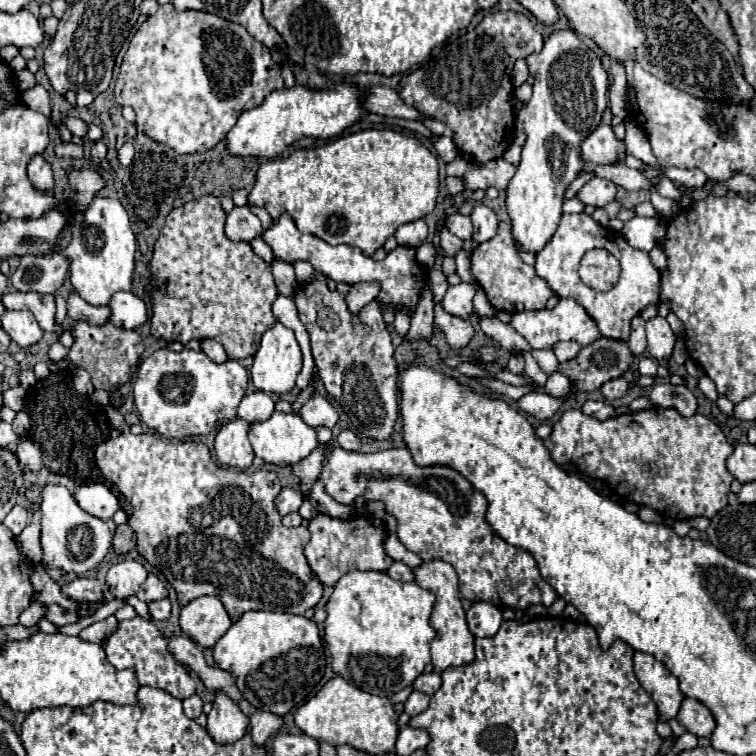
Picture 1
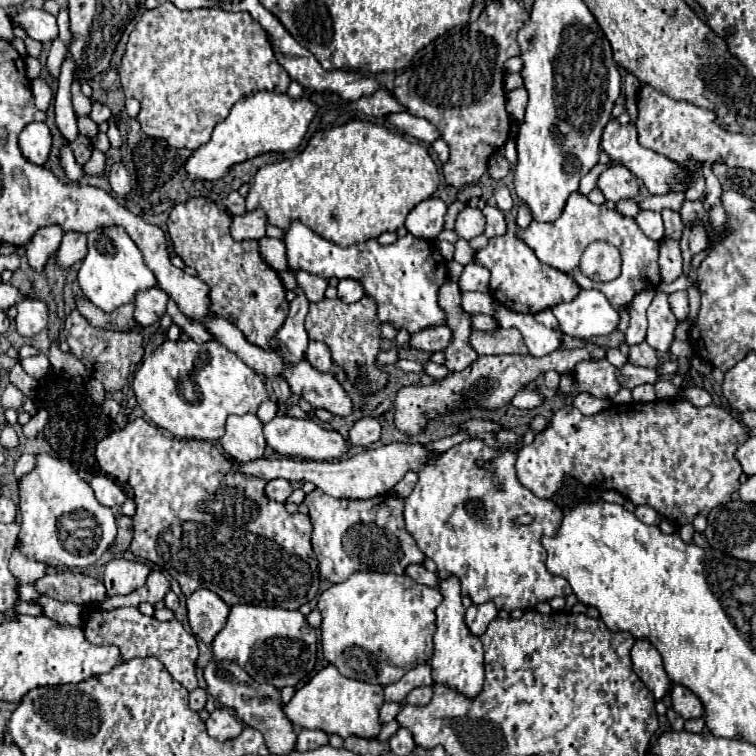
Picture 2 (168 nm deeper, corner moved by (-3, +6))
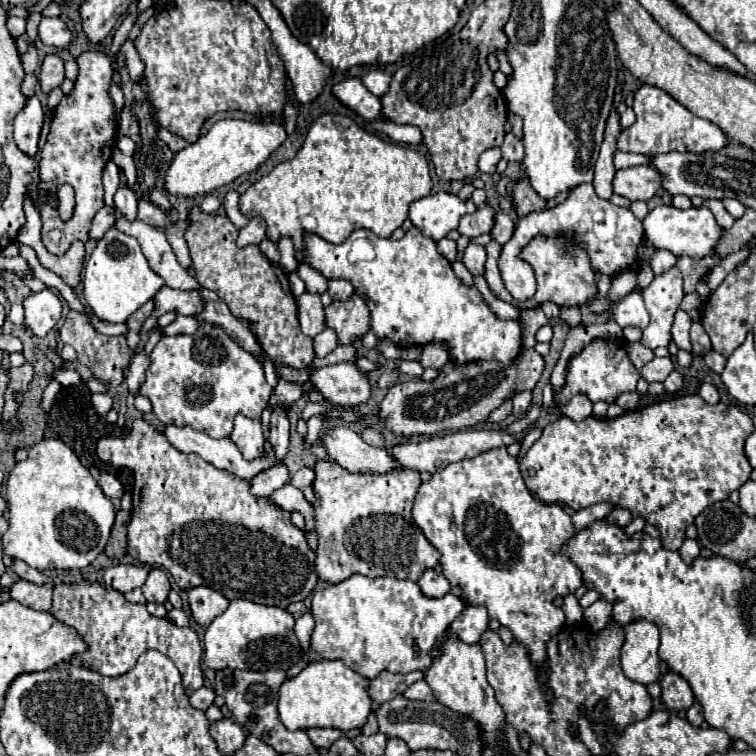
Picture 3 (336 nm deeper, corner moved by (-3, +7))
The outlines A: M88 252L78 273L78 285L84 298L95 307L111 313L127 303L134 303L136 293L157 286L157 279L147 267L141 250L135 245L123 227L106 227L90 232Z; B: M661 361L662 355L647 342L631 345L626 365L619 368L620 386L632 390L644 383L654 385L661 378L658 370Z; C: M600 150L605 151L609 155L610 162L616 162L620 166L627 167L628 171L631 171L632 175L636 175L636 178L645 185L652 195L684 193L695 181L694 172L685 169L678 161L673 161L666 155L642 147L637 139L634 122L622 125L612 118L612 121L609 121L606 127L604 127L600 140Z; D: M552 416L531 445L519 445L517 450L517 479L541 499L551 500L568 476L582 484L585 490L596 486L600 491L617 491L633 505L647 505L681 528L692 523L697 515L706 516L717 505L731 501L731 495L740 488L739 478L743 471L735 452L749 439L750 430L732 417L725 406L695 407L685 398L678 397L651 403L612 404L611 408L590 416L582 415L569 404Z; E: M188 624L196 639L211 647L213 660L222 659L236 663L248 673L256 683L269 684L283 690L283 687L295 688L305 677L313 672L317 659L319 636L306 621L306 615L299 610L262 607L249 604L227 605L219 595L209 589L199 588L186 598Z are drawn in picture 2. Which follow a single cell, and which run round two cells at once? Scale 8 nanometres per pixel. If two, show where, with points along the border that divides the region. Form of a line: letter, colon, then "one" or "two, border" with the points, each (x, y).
A: one
B: two, border (627, 362), (649, 368), (657, 368)
C: one
D: one
E: two, border (230, 606), (224, 625), (214, 635), (210, 645)

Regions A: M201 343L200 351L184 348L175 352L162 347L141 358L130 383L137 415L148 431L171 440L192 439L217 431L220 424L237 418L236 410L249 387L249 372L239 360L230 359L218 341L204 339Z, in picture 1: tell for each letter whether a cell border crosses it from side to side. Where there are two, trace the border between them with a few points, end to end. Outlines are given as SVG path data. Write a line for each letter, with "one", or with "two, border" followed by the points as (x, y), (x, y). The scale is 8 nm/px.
A: two, border (201, 349), (218, 363), (223, 362), (228, 357)

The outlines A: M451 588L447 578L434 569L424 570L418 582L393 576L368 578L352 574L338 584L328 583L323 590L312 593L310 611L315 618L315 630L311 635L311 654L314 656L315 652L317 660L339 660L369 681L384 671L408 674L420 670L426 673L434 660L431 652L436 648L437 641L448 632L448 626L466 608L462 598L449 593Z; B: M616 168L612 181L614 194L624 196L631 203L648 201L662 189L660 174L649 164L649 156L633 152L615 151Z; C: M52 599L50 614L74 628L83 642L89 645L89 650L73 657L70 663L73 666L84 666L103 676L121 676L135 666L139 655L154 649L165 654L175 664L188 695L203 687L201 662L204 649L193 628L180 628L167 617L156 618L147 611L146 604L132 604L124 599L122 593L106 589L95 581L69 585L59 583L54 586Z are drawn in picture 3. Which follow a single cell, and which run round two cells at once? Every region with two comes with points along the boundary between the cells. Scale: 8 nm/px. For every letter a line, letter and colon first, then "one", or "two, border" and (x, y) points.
A: two, border (417, 582), (420, 589), (431, 597), (439, 597), (444, 593), (448, 593)
B: two, border (648, 164), (631, 165), (616, 170)
C: one

